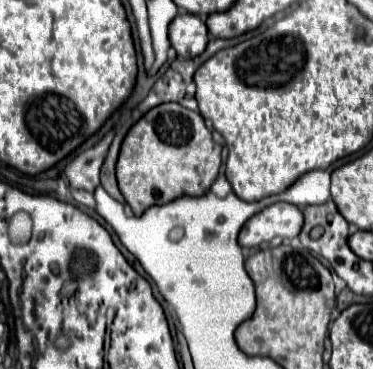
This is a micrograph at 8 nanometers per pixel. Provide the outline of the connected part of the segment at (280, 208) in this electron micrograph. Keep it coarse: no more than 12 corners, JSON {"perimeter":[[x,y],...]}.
{"perimeter":[[276,202],[240,230],[240,246],[256,248],[274,236],[294,238],[302,212]]}

